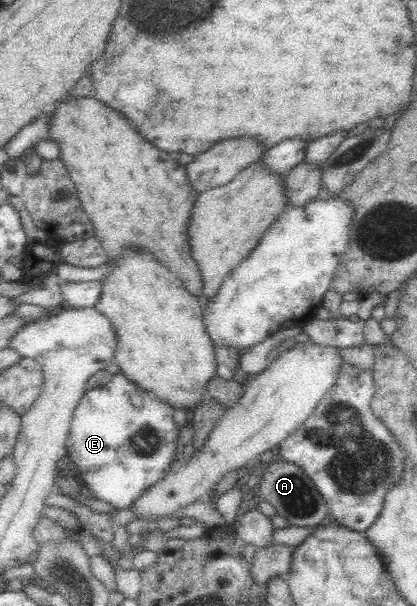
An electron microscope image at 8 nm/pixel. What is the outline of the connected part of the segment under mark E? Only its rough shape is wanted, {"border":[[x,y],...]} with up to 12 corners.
{"border":[[123,373],[89,390],[66,452],[116,510],[175,460],[173,407]]}

